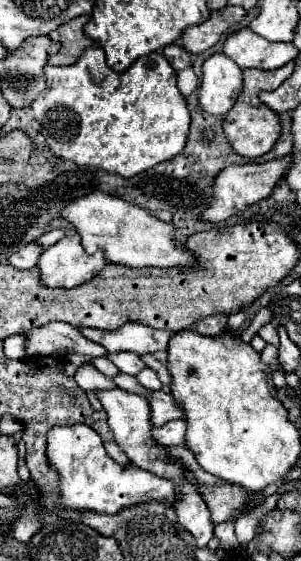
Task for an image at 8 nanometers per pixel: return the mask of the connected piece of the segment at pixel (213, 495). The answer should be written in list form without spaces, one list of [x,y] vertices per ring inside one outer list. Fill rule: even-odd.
[[[188,471],[188,477],[192,483],[198,485],[198,491],[202,493],[210,513],[212,513],[212,523],[222,523],[226,519],[230,519],[232,515],[238,519],[246,507],[244,507],[244,501],[246,501],[246,491],[242,491],[240,487],[234,487],[234,485],[224,485],[224,487],[204,487],[200,485],[194,475]]]

